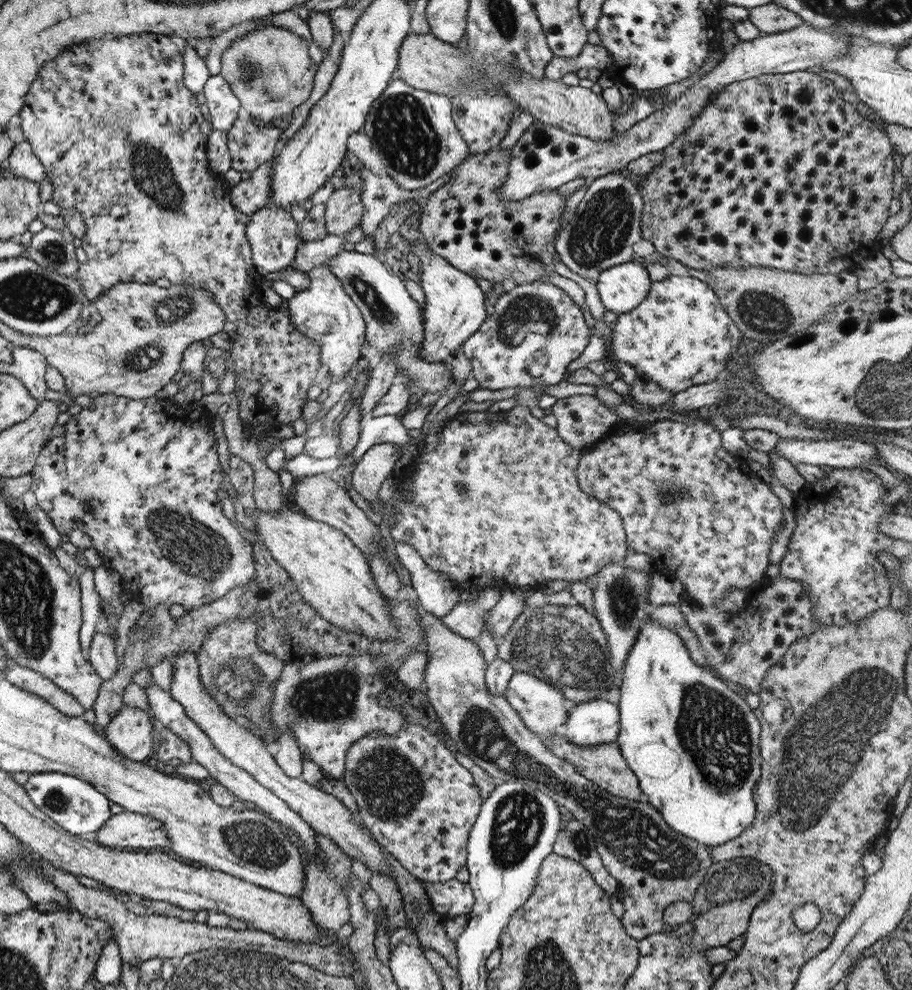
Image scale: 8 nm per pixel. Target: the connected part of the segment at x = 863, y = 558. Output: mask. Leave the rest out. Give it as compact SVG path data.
M859 465L832 469L825 478L806 482L801 492L793 495L791 512L795 517L795 528L787 542L787 550L774 571L778 576L800 580L800 584L804 584L804 590L812 597L812 616L821 626L845 626L889 606L890 584L884 573L885 568L875 557L876 552L890 553L892 538L876 530L884 514L895 513L891 505L881 502L881 497L887 492L875 473L869 471L867 466Z

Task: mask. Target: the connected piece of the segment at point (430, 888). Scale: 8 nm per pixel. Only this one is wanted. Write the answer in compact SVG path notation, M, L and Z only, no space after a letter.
M454 878L447 882L419 882L423 885L431 910L443 920L468 914L472 909L474 896L468 883L461 883Z

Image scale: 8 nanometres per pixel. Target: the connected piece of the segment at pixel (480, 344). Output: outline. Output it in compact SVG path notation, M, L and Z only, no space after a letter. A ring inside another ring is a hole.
M531 283L515 286L511 291L504 292L495 302L493 313L487 315L485 322L473 332L472 336L469 336L465 343L461 344L461 350L463 355L469 360L471 364L472 377L478 382L479 388L487 388L487 390L501 390L501 388L527 388L528 386L535 386L541 384L541 386L547 386L551 384L557 384L561 380L565 380L565 374L567 373L567 366L569 362L573 362L587 346L590 338L589 329L583 322L583 316L581 315L582 308L578 307L575 302L561 289L551 284L545 283Z

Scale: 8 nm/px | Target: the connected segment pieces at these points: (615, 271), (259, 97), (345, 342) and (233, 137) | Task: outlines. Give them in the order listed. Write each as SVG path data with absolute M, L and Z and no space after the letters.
M631 260L603 270L594 284L605 310L618 315L629 312L645 298L650 280L646 268Z
M265 18L258 19L256 26L230 43L220 56L220 75L227 82L231 92L238 98L239 104L251 117L263 123L271 123L275 119L288 118L293 109L309 98L314 76L318 65L311 61L307 53L307 43L297 34L271 23L262 23Z
M322 264L307 272L307 287L292 292L285 300L292 326L301 335L313 340L319 348L319 362L327 366L331 382L341 380L351 368L351 364L361 362L359 346L365 344L365 325L362 314L355 303L343 292L339 281Z
M236 119L225 132L230 168L237 172L252 172L272 157L279 147L281 128L253 125L249 121Z

